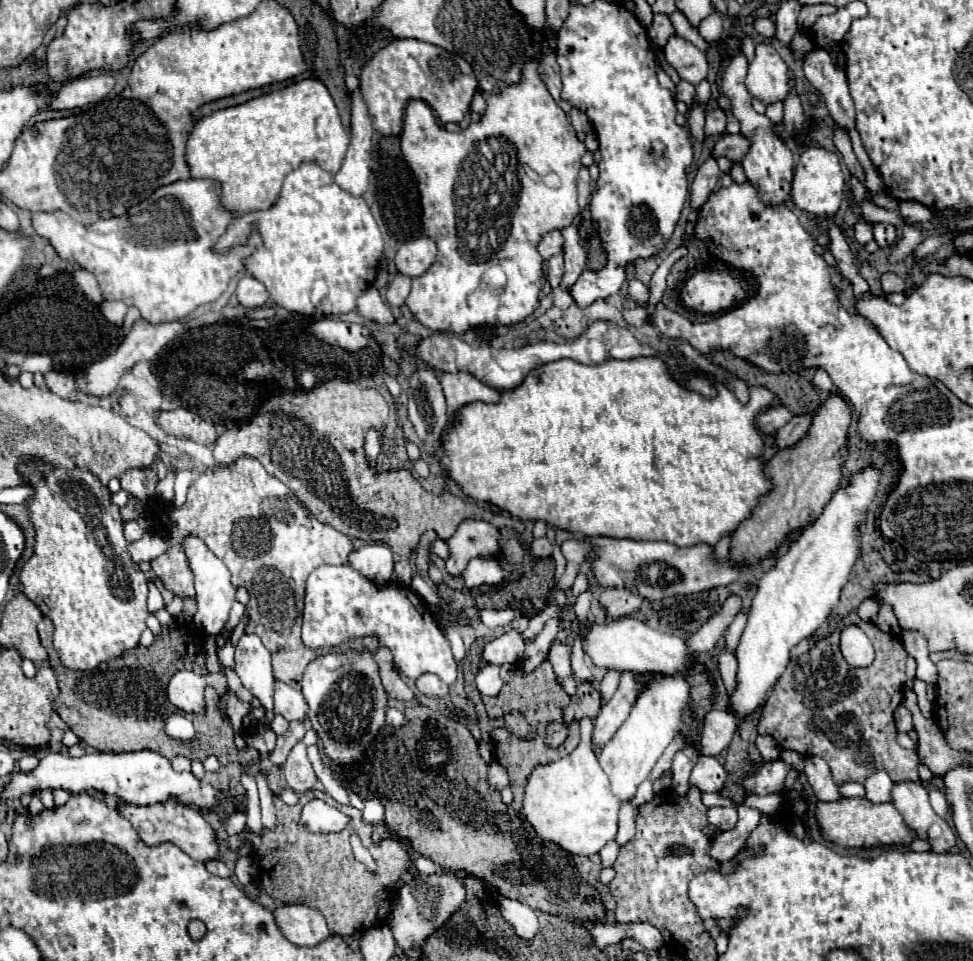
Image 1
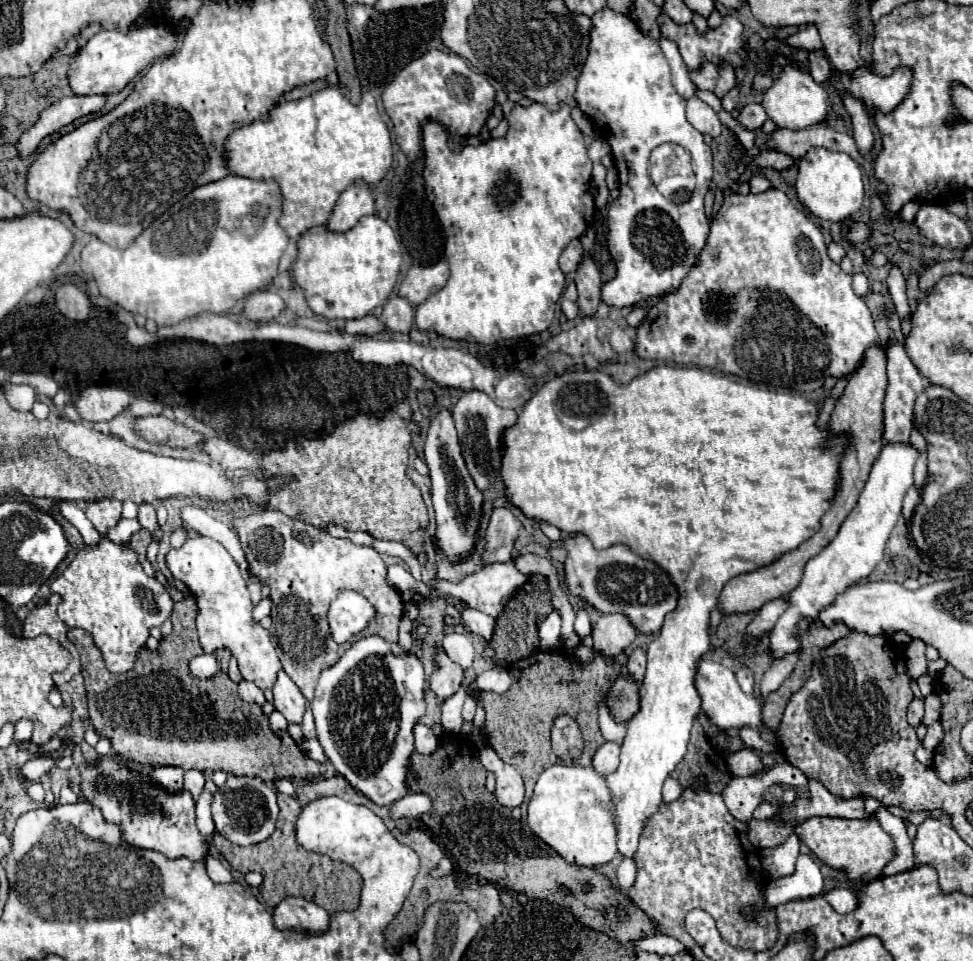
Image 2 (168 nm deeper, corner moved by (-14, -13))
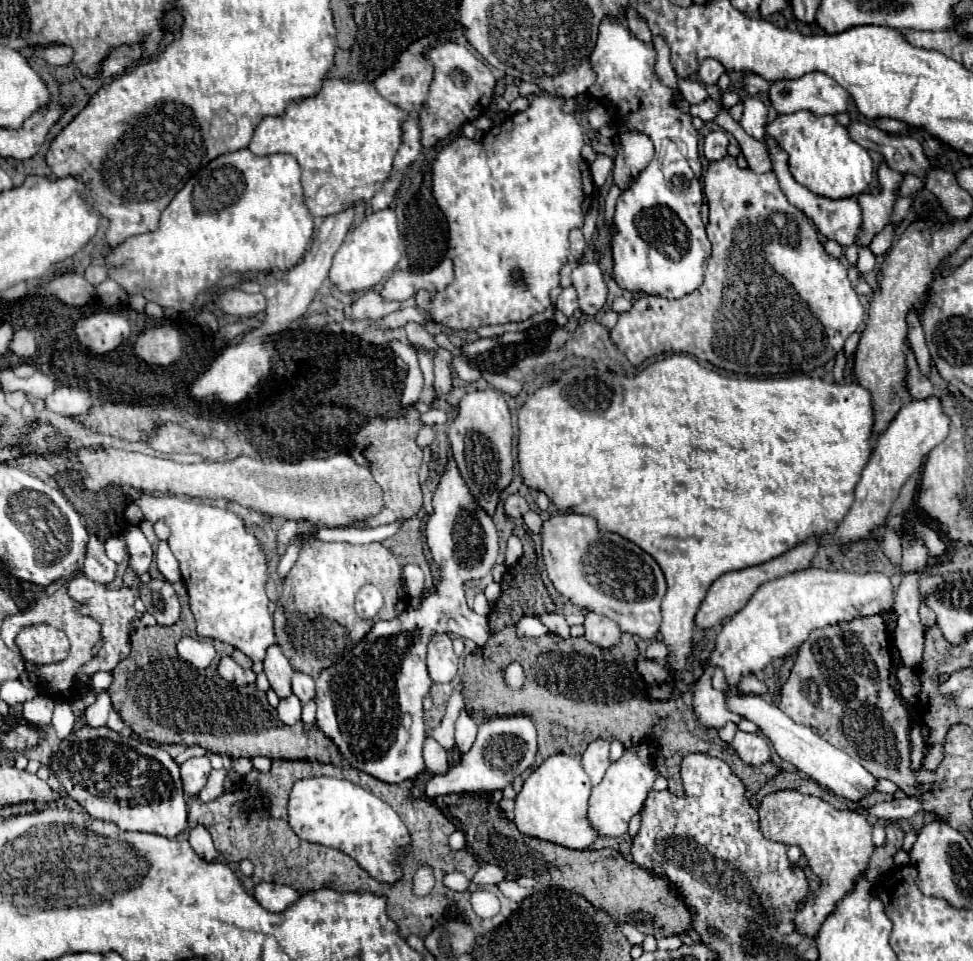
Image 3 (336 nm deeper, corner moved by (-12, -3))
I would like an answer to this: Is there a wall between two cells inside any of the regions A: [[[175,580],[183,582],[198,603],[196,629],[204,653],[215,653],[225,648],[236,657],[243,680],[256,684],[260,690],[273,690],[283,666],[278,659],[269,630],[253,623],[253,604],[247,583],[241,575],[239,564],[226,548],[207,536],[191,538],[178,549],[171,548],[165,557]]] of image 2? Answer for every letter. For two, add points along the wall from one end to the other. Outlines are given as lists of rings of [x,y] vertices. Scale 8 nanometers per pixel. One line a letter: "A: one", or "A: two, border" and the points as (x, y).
A: one

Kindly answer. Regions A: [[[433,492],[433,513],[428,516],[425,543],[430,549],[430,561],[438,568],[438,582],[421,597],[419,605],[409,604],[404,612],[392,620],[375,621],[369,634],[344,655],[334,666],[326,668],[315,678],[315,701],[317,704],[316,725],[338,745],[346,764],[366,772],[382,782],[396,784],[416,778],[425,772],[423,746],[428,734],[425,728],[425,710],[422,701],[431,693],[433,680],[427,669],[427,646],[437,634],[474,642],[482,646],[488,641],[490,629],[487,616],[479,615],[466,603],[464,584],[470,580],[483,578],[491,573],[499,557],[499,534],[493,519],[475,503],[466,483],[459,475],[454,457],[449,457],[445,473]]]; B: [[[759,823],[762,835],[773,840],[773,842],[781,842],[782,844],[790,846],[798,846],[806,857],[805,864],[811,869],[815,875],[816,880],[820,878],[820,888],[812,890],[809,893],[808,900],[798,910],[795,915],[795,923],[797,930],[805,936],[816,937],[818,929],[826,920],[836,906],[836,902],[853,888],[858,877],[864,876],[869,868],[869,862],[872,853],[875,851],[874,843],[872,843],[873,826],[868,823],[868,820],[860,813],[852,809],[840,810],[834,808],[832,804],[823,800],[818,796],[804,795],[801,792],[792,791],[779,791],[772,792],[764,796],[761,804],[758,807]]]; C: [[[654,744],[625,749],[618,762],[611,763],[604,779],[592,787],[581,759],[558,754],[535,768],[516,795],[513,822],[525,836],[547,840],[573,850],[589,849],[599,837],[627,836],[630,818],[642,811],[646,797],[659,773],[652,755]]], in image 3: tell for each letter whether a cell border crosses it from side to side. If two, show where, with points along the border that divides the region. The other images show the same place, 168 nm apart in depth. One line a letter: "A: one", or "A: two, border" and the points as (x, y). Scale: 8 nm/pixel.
A: one
B: one
C: two, border (592, 787), (586, 804), (586, 819), (599, 836)

